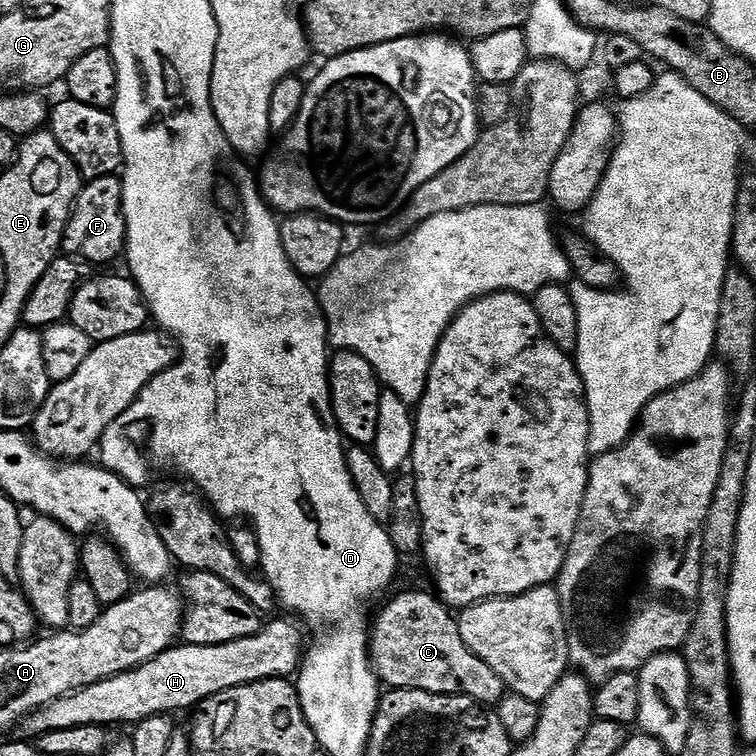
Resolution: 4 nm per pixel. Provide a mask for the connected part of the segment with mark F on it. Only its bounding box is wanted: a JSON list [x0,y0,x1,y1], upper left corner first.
[63,174,124,264]

